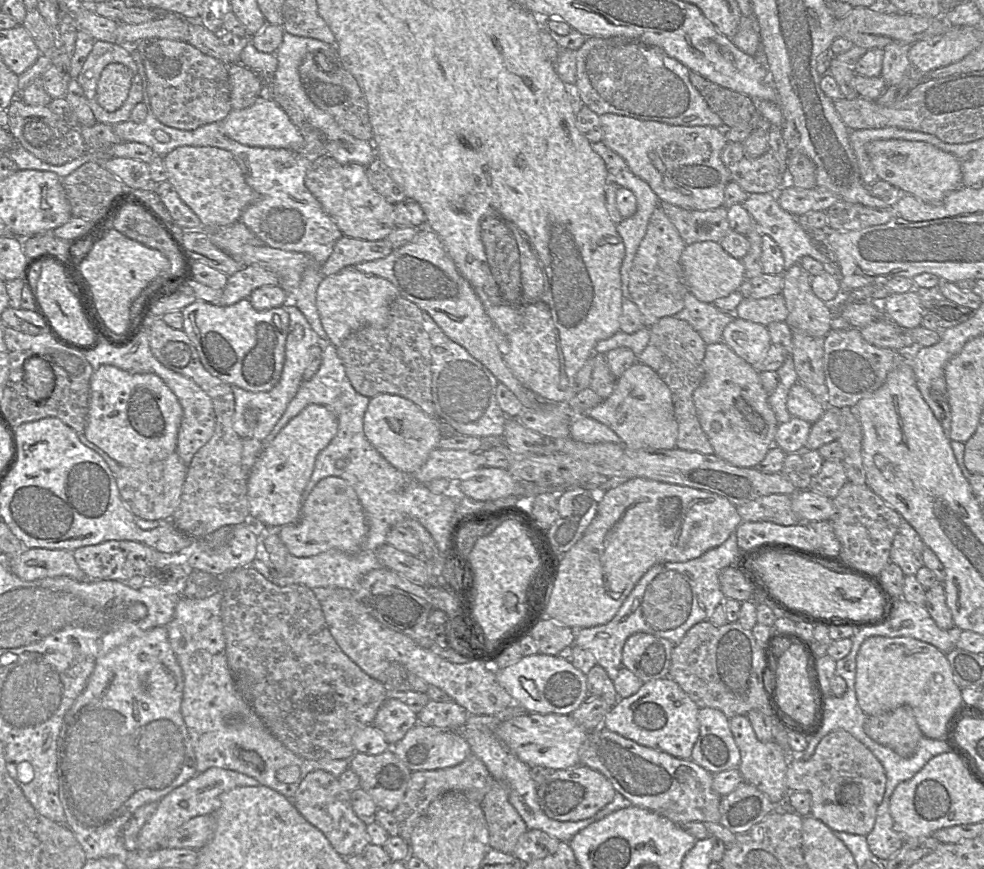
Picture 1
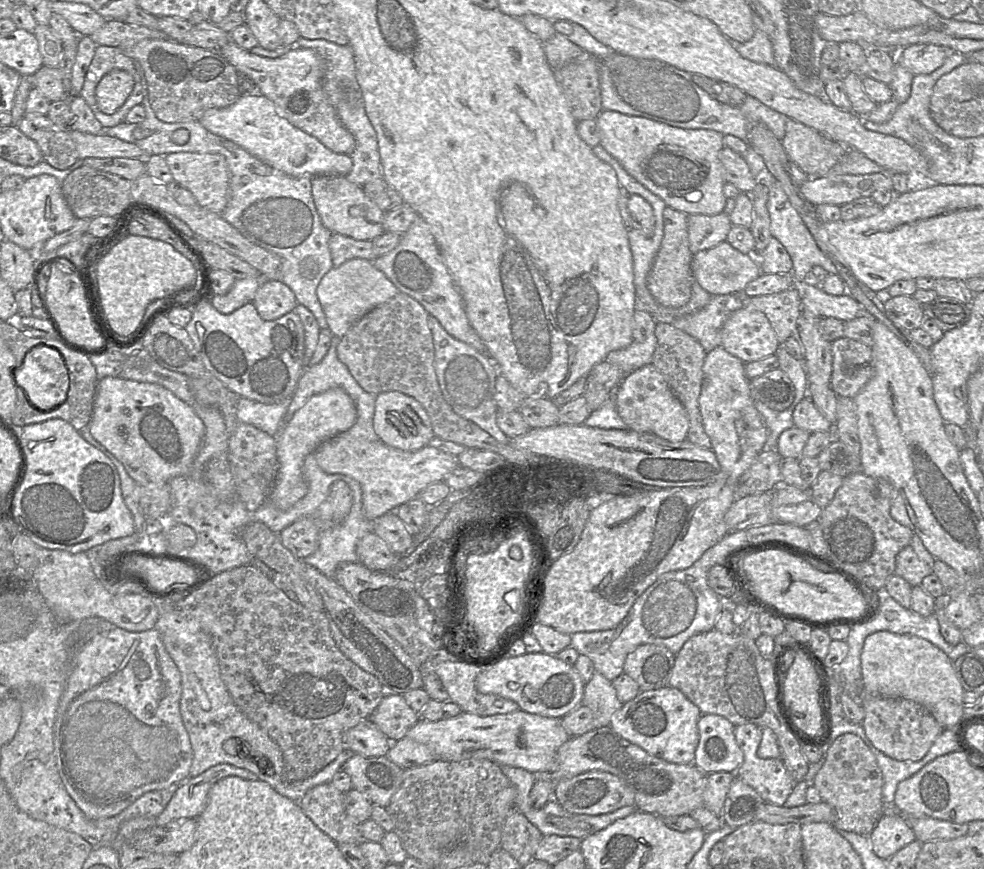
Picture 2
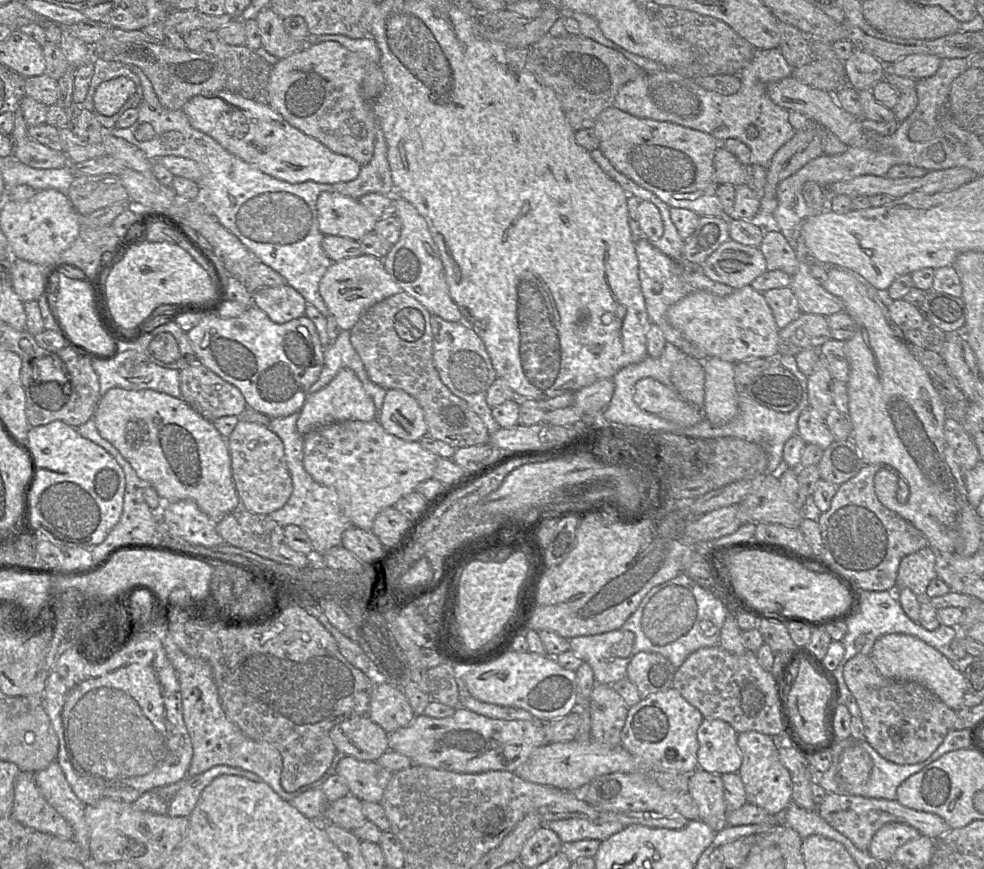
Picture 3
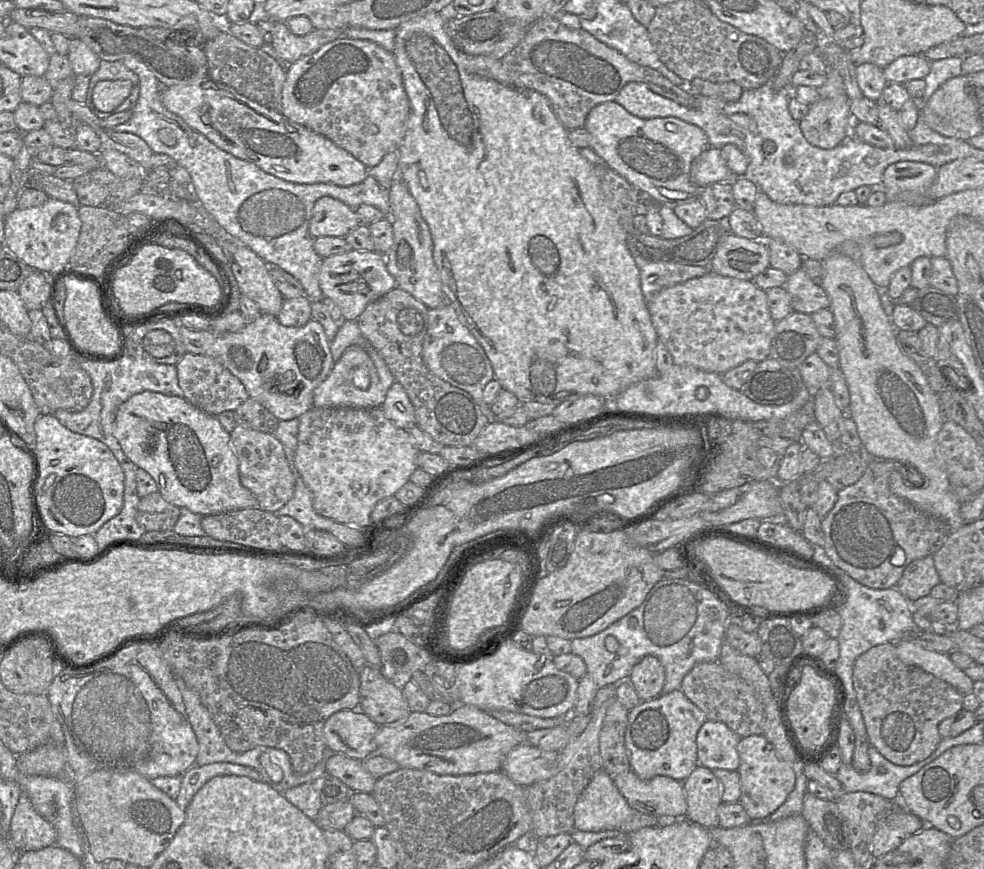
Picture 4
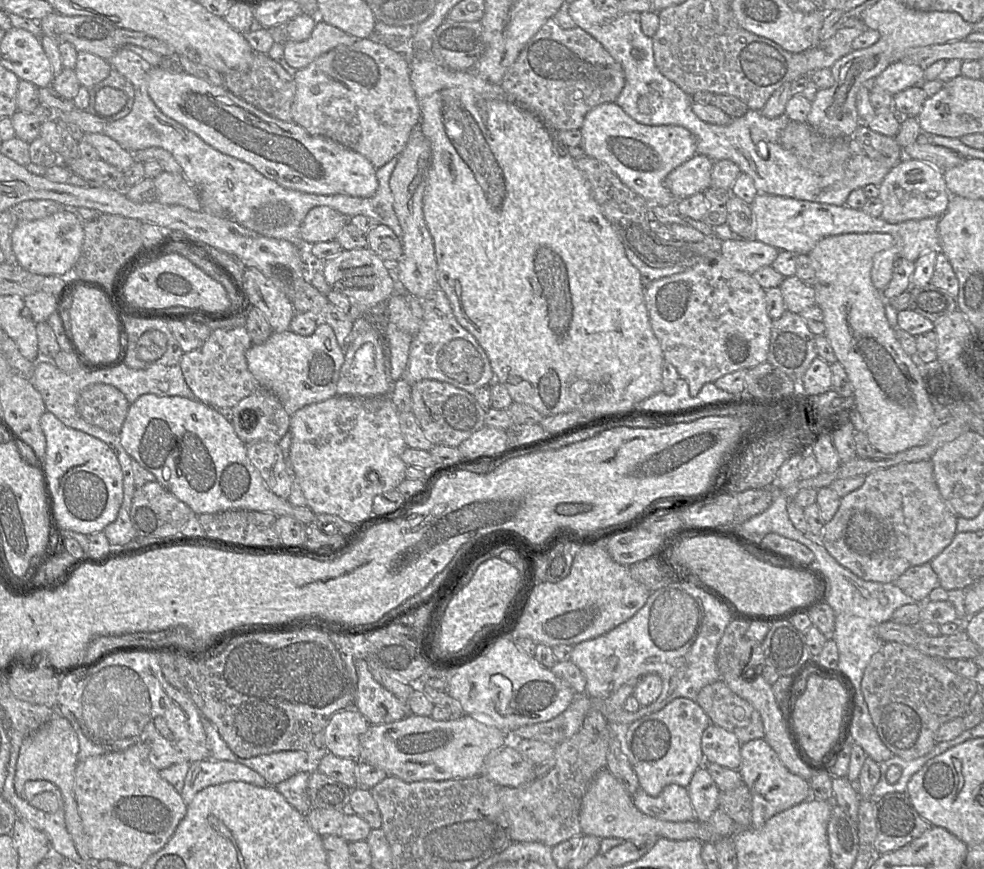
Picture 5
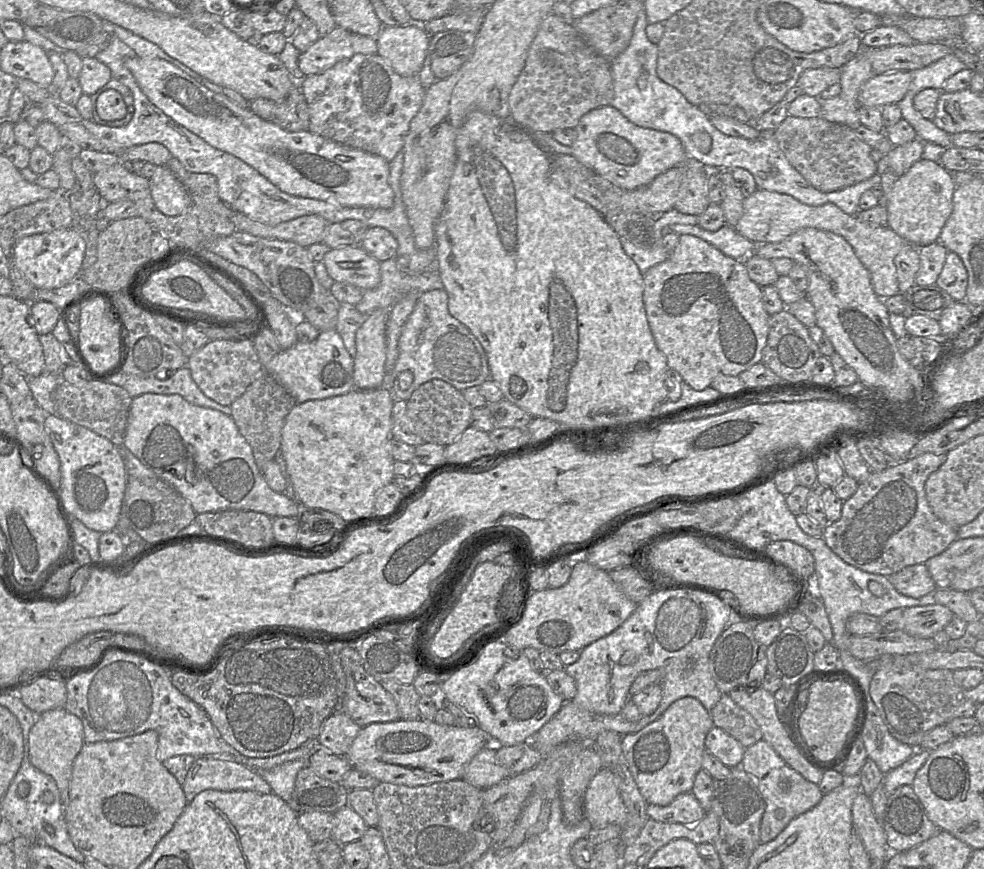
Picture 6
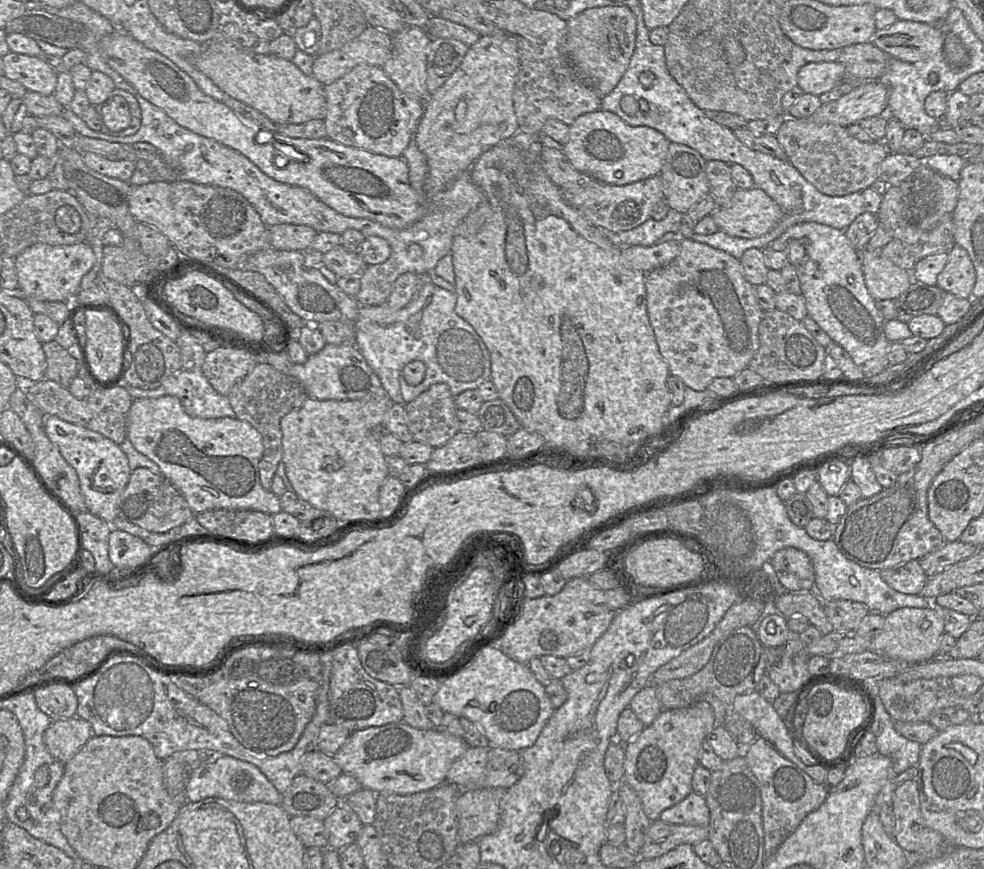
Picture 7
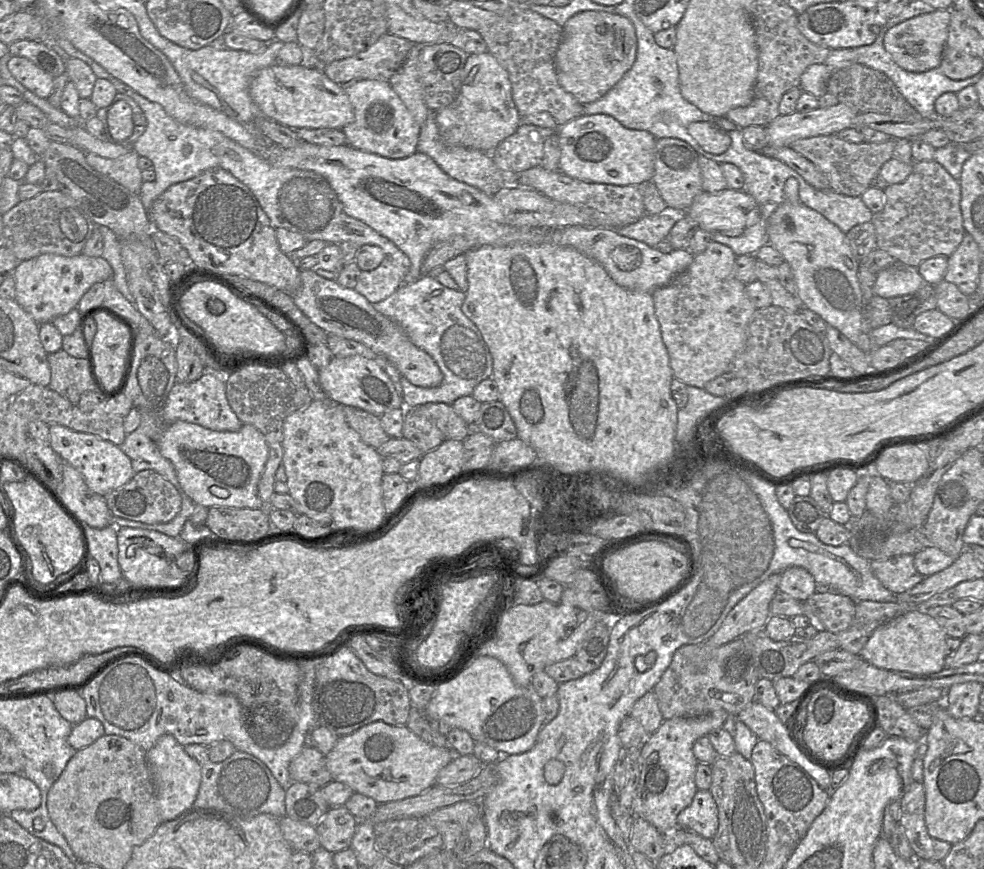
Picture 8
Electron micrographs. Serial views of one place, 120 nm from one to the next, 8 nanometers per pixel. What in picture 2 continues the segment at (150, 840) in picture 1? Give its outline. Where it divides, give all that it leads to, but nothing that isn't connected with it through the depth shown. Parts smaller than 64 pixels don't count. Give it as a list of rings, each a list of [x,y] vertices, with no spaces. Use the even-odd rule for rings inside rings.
[[[218,764],[210,767],[194,778],[187,778],[162,813],[156,817],[155,825],[164,826],[175,820],[196,819],[207,805],[211,787],[229,776],[247,781],[259,780],[255,774],[232,765]]]

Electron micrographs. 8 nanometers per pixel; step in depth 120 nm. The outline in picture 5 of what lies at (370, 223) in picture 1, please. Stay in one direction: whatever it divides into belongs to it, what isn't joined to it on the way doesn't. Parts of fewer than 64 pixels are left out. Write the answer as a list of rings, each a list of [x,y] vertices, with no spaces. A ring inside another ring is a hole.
[[[316,206],[306,214],[301,227],[300,238],[305,246],[335,239],[348,223],[348,218],[328,206]]]

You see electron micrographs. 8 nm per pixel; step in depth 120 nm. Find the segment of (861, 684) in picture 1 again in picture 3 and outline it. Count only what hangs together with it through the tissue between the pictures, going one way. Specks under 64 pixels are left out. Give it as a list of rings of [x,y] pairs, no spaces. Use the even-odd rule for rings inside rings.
[[[885,634],[878,638],[870,654],[878,671],[896,681],[916,682],[933,692],[943,703],[954,711],[962,707],[966,683],[962,672],[936,648],[907,634]]]

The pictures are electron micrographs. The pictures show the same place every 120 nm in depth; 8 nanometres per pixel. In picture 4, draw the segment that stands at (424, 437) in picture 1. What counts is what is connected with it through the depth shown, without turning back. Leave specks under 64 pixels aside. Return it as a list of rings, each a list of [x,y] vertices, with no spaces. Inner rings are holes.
[[[398,382],[389,387],[380,408],[384,416],[398,428],[407,430],[416,424],[414,406]]]

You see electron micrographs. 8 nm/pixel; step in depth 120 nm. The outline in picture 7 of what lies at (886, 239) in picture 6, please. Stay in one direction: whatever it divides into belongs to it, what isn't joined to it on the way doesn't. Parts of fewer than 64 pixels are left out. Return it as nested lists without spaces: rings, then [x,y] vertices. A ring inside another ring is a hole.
[[[737,189],[727,208],[717,208],[712,216],[719,229],[730,236],[754,239],[771,231],[783,216],[781,208],[761,189]],[[866,249],[862,251],[861,265],[867,290],[874,300],[897,299],[912,283],[917,282],[912,278],[912,273],[882,256],[881,251],[868,251]]]

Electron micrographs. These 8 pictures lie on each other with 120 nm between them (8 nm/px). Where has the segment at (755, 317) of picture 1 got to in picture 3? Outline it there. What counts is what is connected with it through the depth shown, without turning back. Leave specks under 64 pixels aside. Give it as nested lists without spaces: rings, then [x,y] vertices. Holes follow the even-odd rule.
[[[790,287],[768,290],[763,295],[779,329],[785,328],[800,316],[798,300]]]

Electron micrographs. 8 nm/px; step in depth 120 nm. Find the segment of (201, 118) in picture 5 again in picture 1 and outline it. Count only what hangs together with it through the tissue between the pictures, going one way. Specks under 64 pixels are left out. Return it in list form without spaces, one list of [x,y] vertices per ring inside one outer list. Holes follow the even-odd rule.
[[[268,95],[261,96],[252,106],[232,110],[221,121],[221,131],[229,138],[250,147],[283,148],[297,153],[304,150],[304,138],[285,111]]]

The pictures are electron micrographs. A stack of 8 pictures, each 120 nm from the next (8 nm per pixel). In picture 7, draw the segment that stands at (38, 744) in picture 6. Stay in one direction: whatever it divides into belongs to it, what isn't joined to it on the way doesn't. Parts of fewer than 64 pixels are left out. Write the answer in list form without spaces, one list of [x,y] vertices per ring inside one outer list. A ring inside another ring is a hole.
[[[75,716],[53,720],[44,732],[43,740],[49,753],[65,764],[92,736],[90,723]]]

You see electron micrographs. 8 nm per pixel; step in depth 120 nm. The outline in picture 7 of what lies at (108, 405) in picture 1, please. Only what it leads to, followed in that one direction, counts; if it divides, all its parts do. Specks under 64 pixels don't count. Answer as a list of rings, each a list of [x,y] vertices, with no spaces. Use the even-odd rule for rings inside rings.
[[[175,396],[133,399],[127,415],[127,438],[135,449],[155,462],[181,493],[194,514],[212,510],[253,510],[269,515],[281,510],[280,497],[263,488],[259,478],[259,462],[264,446],[261,434],[249,422],[238,418],[202,419],[189,416]]]

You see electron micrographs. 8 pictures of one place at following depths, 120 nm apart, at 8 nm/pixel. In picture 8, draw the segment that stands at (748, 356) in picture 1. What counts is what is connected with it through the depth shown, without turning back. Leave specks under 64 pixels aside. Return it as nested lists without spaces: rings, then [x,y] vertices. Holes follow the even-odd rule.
[[[711,241],[704,252],[694,255],[693,262],[686,270],[652,292],[655,315],[669,355],[673,377],[687,386],[704,389],[709,381],[728,374],[729,365],[745,347],[748,325],[756,308],[746,294],[746,285],[736,278],[735,258],[730,247]]]

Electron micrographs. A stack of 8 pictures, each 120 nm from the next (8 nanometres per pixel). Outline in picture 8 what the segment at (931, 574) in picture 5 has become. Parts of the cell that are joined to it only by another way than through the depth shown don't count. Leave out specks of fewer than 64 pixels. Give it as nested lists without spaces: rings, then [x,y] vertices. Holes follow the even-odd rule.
[[[903,554],[870,563],[873,574],[894,594],[902,593],[920,583],[924,576],[914,565],[914,555]]]

